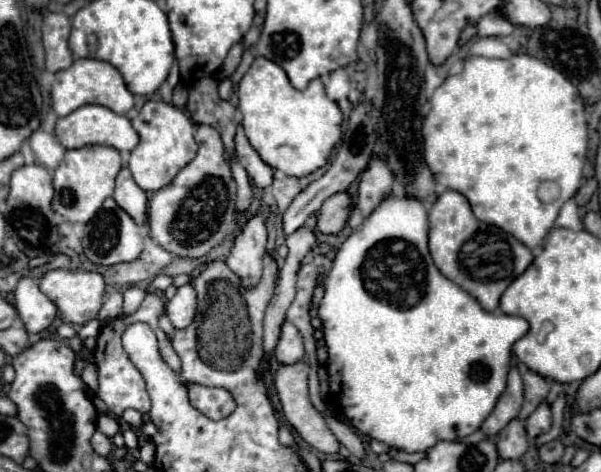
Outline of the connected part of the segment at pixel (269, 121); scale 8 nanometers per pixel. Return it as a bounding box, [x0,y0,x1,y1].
[236,56,342,178]

